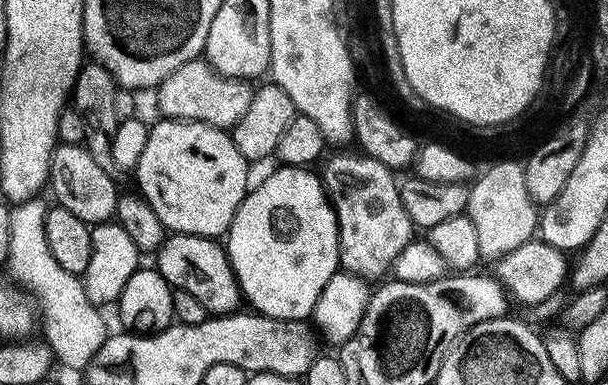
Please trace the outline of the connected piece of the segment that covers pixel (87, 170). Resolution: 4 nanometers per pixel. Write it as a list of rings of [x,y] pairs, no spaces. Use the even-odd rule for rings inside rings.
[[[58,144],[49,160],[48,188],[53,188],[56,204],[67,207],[77,218],[88,225],[102,225],[115,218],[115,207],[119,196],[119,188],[113,182],[114,174],[110,170],[99,167],[85,145]]]

